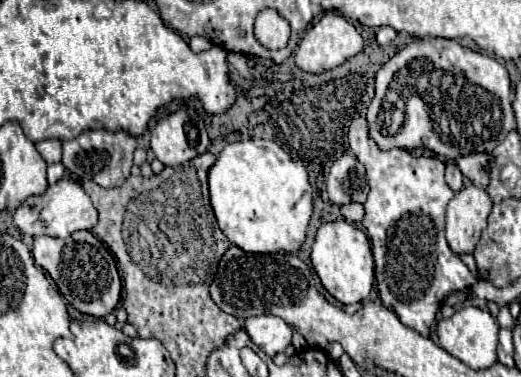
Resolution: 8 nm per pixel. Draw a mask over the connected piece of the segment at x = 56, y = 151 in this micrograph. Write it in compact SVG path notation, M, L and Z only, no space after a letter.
M42 140L42 142L36 144L36 148L38 148L40 156L42 156L48 164L60 162L60 158L62 158L62 142L60 142L60 140Z

